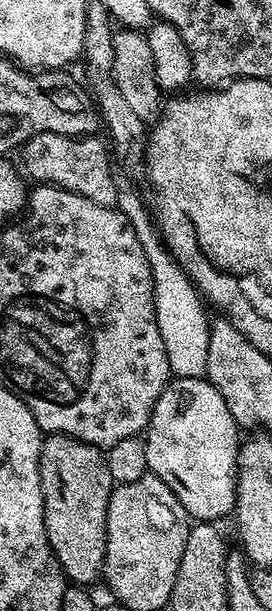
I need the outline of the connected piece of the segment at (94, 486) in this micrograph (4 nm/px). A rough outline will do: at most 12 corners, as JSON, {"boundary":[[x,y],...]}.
{"boundary":[[43,436],[48,543],[67,582],[102,577],[105,452]]}

